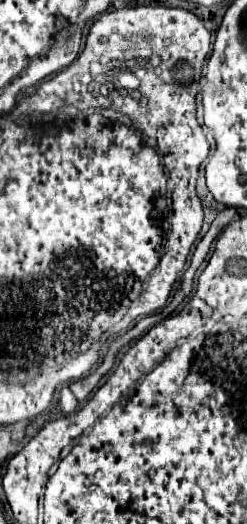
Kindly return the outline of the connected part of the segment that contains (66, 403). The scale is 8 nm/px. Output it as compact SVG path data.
M63 386L61 388L61 398L59 398L59 404L61 404L61 408L67 412L67 414L71 414L71 412L75 412L77 410L77 398L73 396L73 392L67 388L67 386Z

